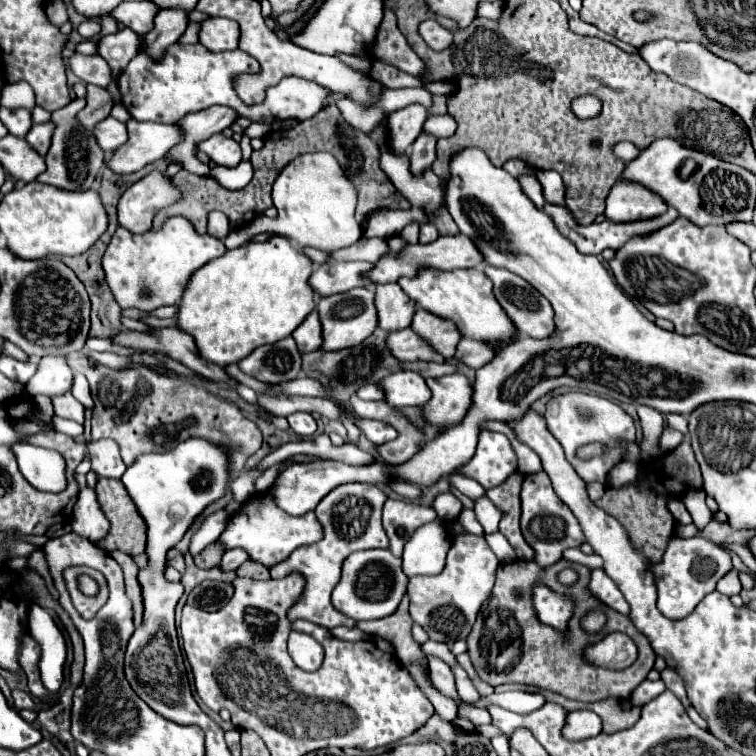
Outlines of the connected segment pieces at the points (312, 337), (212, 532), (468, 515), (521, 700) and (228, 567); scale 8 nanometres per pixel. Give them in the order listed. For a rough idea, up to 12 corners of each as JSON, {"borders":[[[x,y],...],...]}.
{"borders":[[[312,311],[292,333],[300,353],[320,349],[322,325]],[[226,511],[210,515],[194,533],[190,554],[198,555],[226,527]],[[462,509],[458,521],[470,533],[484,533],[472,509]],[[508,691],[482,697],[476,707],[486,709],[494,701],[516,713],[540,709],[542,693]],[[228,549],[220,569],[236,571],[248,559],[244,549]]]}

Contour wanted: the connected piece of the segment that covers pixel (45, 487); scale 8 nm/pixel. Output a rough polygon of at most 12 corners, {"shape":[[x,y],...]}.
{"shape":[[14,443],[20,473],[32,487],[66,489],[66,461],[58,451]]}

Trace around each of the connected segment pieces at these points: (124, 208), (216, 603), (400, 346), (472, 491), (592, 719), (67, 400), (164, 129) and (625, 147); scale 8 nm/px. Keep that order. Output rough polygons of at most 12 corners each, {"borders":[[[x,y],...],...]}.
{"borders":[[[154,169],[124,191],[118,221],[146,233],[182,195]],[[204,581],[188,603],[218,611],[234,593],[232,583]],[[412,327],[390,333],[400,361],[444,361]],[[452,475],[450,483],[464,495],[478,499],[486,489],[472,477]],[[572,711],[564,737],[570,741],[594,737],[602,720],[592,711]],[[72,393],[52,397],[54,415],[84,423]],[[128,121],[130,139],[106,165],[118,175],[162,159],[178,125]],[[624,141],[614,147],[624,163],[640,155],[634,143]]]}

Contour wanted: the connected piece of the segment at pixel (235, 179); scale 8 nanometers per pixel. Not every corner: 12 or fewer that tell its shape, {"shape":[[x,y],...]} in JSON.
{"shape":[[250,161],[236,167],[212,167],[210,173],[228,189],[242,189],[252,179]]}

